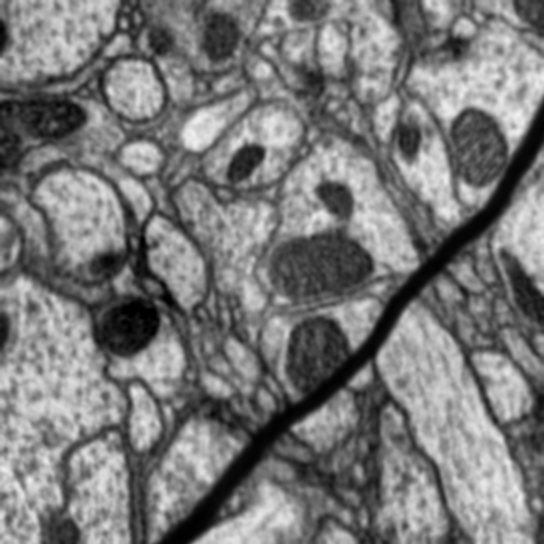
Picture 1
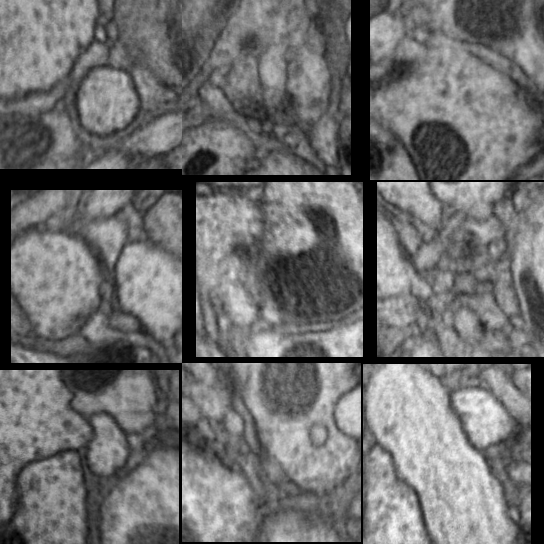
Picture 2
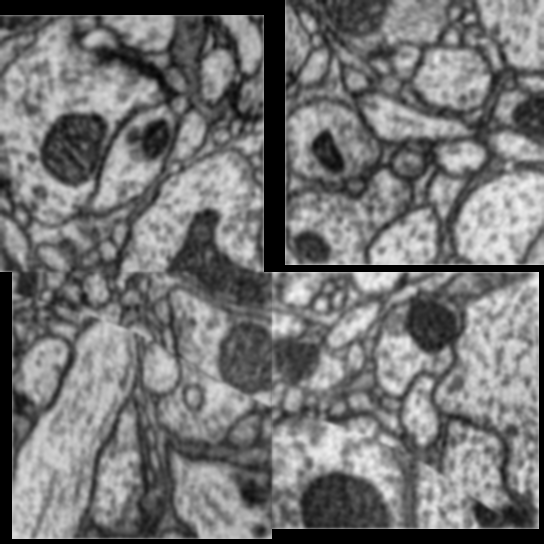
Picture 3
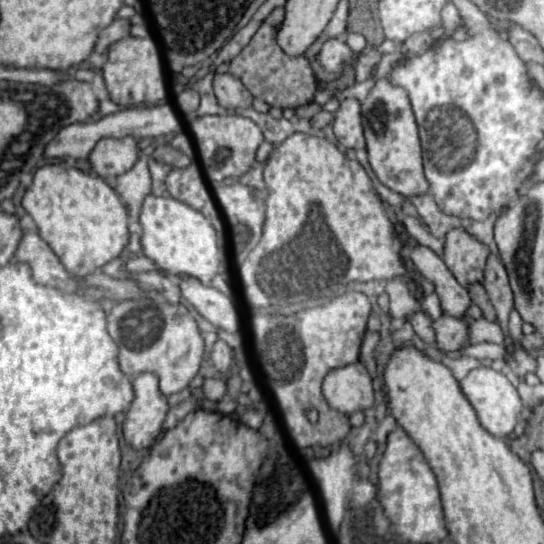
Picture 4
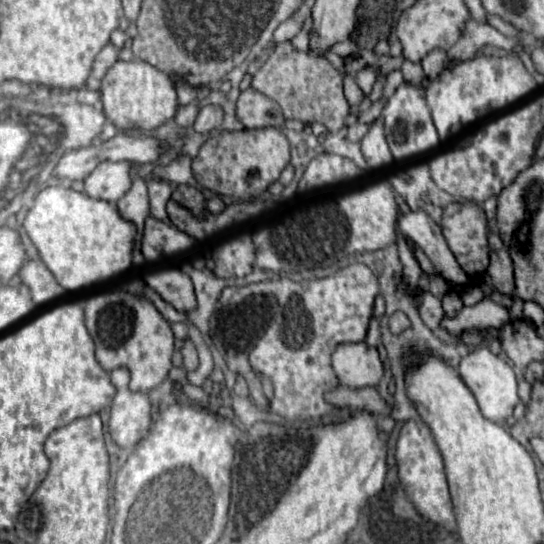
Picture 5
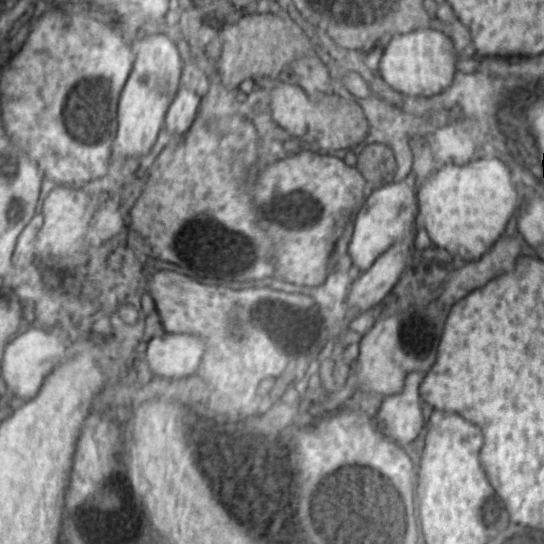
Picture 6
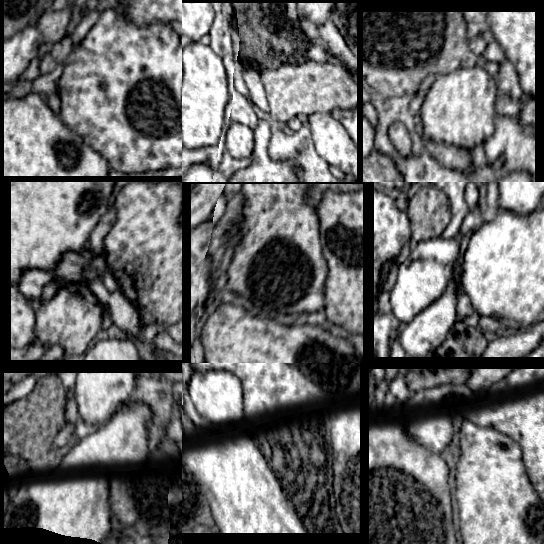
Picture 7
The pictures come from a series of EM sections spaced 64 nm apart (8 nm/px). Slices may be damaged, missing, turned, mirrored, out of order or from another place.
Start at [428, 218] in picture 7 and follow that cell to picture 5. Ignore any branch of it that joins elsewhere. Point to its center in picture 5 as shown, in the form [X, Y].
[185, 195]

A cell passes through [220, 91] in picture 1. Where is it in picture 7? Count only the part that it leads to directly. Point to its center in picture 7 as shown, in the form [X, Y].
[397, 134]

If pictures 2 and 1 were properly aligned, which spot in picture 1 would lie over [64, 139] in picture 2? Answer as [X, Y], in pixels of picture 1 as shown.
[94, 117]

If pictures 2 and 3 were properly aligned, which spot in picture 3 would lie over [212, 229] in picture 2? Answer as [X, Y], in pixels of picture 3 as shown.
[345, 233]

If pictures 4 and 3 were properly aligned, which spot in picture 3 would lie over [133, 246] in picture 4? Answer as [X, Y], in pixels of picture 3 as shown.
[447, 253]

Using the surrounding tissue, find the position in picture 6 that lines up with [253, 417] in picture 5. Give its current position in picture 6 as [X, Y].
[272, 422]

